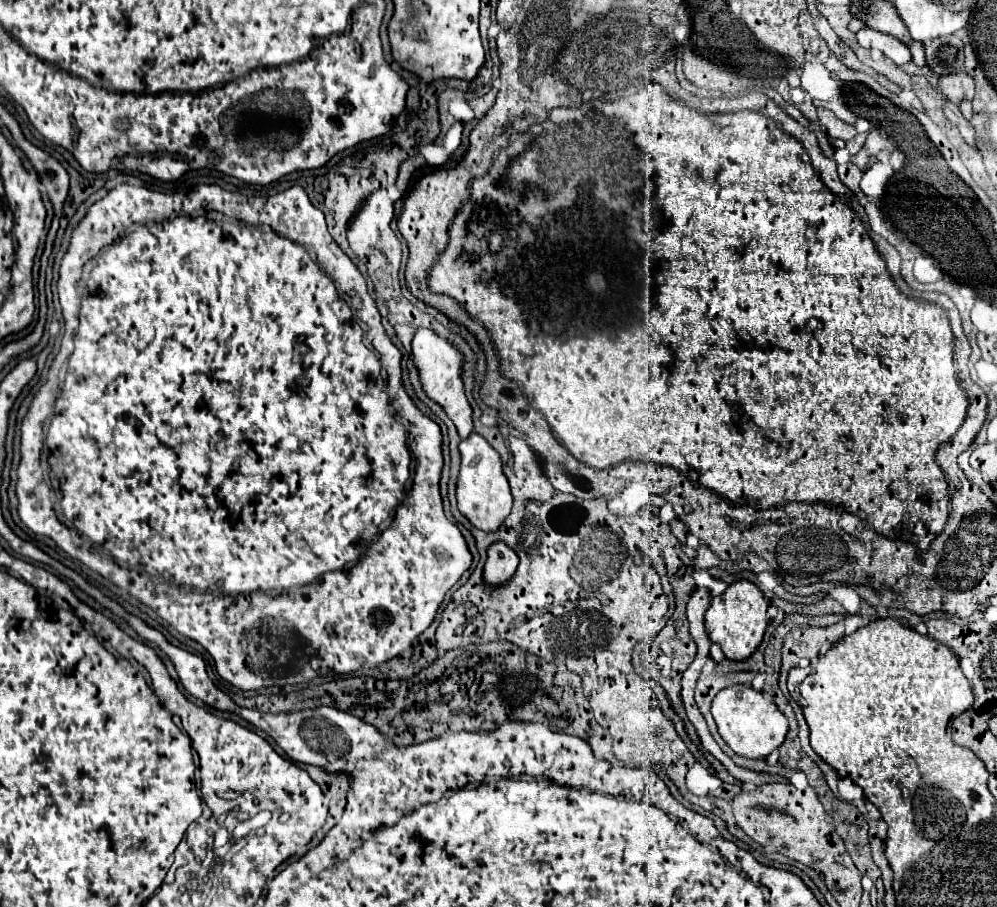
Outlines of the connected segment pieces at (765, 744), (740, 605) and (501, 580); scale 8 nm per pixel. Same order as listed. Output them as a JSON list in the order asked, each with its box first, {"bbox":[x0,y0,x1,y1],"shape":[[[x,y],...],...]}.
[{"bbox":[711,686,789,758],"shape":[[[729,686],[723,688],[721,694],[713,698],[711,714],[717,722],[717,730],[725,744],[739,756],[745,758],[767,758],[773,750],[777,750],[787,736],[789,724],[783,712],[775,706],[775,702],[767,700],[761,692],[755,692],[751,686]]]},{"bbox":[705,580,769,662],"shape":[[[747,580],[733,582],[731,586],[727,586],[727,590],[721,596],[715,596],[711,600],[709,610],[705,612],[705,628],[711,642],[719,644],[725,658],[729,660],[739,662],[749,658],[763,640],[763,634],[767,628],[767,618],[765,618],[767,608],[769,608],[769,602],[763,600],[763,592],[755,584]]]},{"bbox":[483,542,517,588],"shape":[[[495,542],[487,550],[487,562],[483,568],[485,588],[497,588],[509,582],[517,570],[517,554],[503,542]]]}]

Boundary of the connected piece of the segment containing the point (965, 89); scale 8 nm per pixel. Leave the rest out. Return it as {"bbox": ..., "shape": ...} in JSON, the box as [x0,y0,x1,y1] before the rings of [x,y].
{"bbox":[937,72,975,104],"shape":[[[957,72],[957,74],[949,74],[949,76],[941,76],[937,90],[945,100],[949,100],[953,104],[961,104],[963,100],[973,100],[975,82],[965,72]]]}

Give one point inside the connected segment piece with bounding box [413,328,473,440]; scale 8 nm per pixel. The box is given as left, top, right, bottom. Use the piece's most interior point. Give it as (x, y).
(439, 364)

